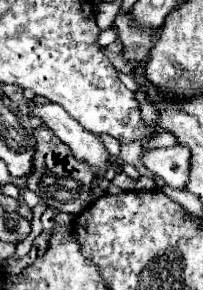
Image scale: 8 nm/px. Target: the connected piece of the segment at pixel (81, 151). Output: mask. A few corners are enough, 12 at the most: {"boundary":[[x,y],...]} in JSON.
{"boundary":[[58,104],[28,106],[78,160],[96,174],[106,170],[108,150]]}

